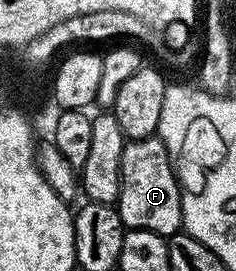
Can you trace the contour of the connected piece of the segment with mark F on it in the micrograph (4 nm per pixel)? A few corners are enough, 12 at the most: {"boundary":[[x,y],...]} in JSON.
{"boundary":[[158,136],[125,141],[120,218],[171,236],[180,181]]}

